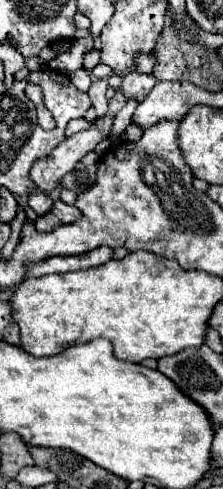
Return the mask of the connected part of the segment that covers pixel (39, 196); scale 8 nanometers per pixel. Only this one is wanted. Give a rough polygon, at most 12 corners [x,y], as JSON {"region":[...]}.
{"region":[[33,192],[29,206],[39,216],[51,210],[53,198]]}

